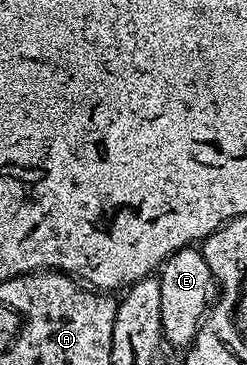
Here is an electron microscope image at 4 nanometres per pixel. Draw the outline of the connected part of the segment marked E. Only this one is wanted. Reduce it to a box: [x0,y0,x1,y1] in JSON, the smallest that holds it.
[159,247,215,346]

